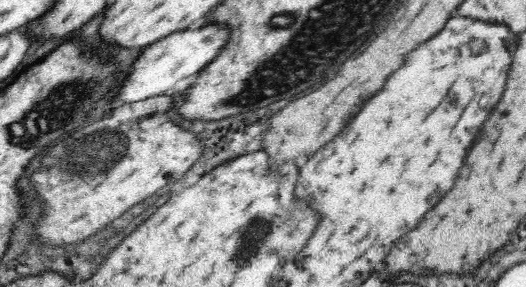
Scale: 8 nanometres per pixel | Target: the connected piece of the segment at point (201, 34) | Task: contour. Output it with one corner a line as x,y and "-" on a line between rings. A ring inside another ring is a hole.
206,24
195,30
186,30
167,35
156,43
143,49
140,56
132,63
130,70
122,76
118,93
112,98
110,107
142,101
166,94
166,91
190,75
202,70
206,63
218,55
226,45
228,30
220,24

